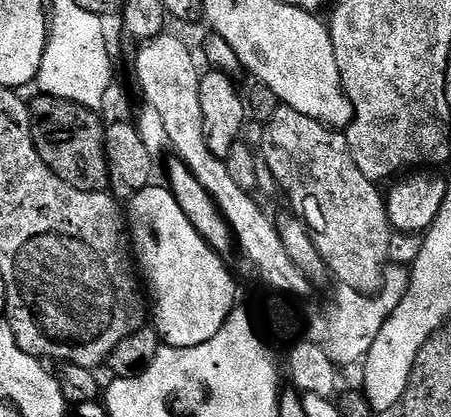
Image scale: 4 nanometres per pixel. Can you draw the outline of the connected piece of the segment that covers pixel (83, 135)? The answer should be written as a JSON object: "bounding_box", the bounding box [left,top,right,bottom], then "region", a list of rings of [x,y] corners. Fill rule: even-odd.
{"bounding_box":[29,95,108,193],"region":[[[35,95],[35,98],[30,98],[29,108],[31,111],[31,134],[33,135],[33,143],[37,155],[47,164],[47,166],[57,174],[58,177],[65,183],[69,183],[69,187],[77,187],[86,193],[98,193],[108,188],[107,184],[107,134],[105,132],[105,121],[102,121],[100,114],[93,109],[87,109],[85,106],[71,102],[69,99],[53,98],[44,95]]]}

